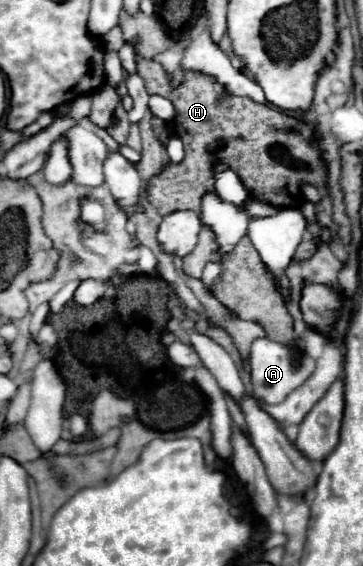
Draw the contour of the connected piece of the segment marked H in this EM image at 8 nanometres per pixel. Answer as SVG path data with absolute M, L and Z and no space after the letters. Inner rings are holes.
M138 57L136 63L138 75L144 79L148 93L156 93L172 101L176 109L176 117L172 123L174 135L182 139L186 149L186 157L182 163L170 165L150 181L148 201L158 209L160 215L182 209L200 215L202 197L206 193L214 193L216 165L228 165L240 177L252 197L274 207L296 207L296 203L300 207L302 183L310 183L322 193L328 191L328 165L322 159L322 151L314 147L314 125L278 111L276 107L256 103L250 97L228 95L226 99L220 99L220 95L226 95L226 89L210 75L186 71L180 85L172 87L160 63L146 61L142 57ZM214 141L222 141L222 145L216 151L208 151L208 145Z

